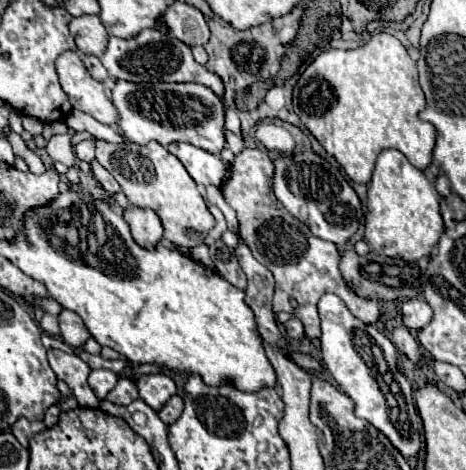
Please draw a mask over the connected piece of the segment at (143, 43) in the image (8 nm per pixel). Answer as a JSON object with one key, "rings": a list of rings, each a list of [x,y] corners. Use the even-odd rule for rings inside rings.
{"rings":[[[143,30],[139,36],[123,40],[123,38],[109,38],[107,50],[101,56],[103,66],[109,72],[109,80],[115,82],[119,78],[129,80],[129,82],[149,82],[149,80],[161,80],[161,82],[197,82],[207,88],[211,88],[225,104],[225,90],[223,90],[223,80],[209,72],[205,66],[197,64],[191,48],[177,38],[159,32],[159,30]]]}

